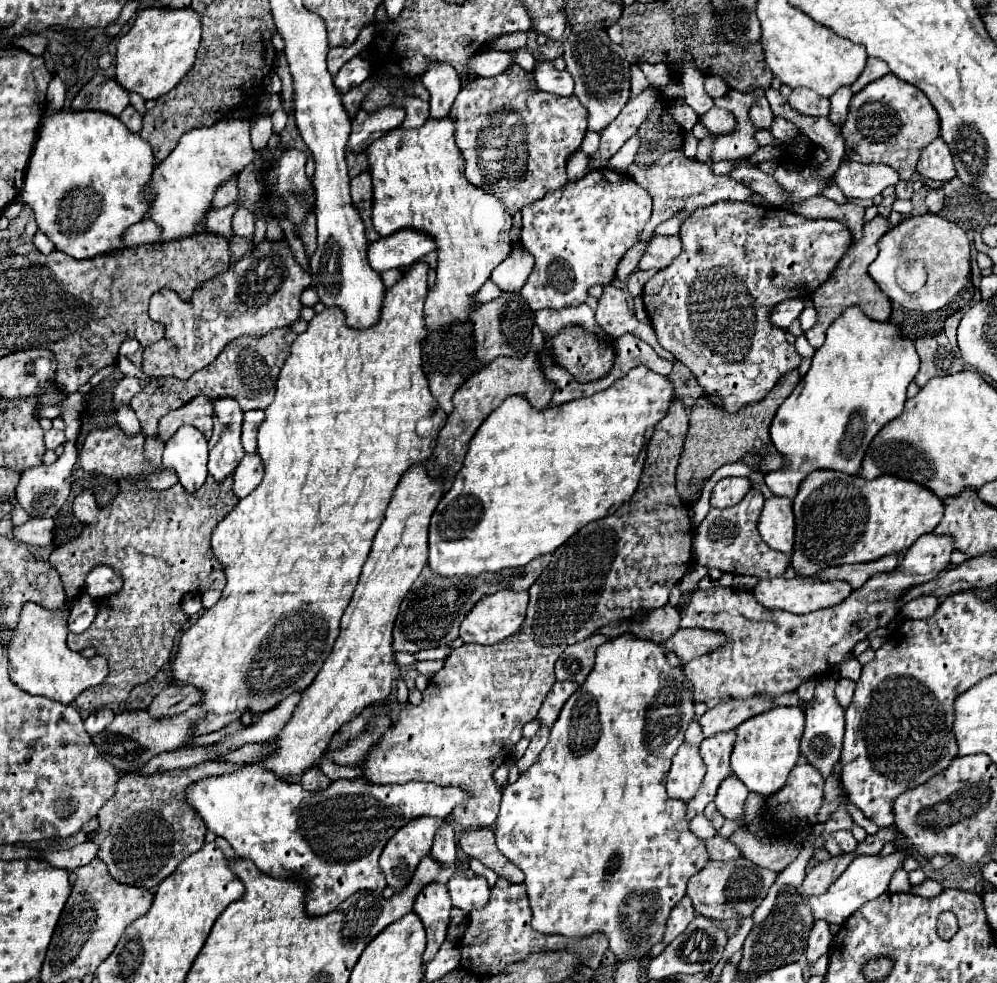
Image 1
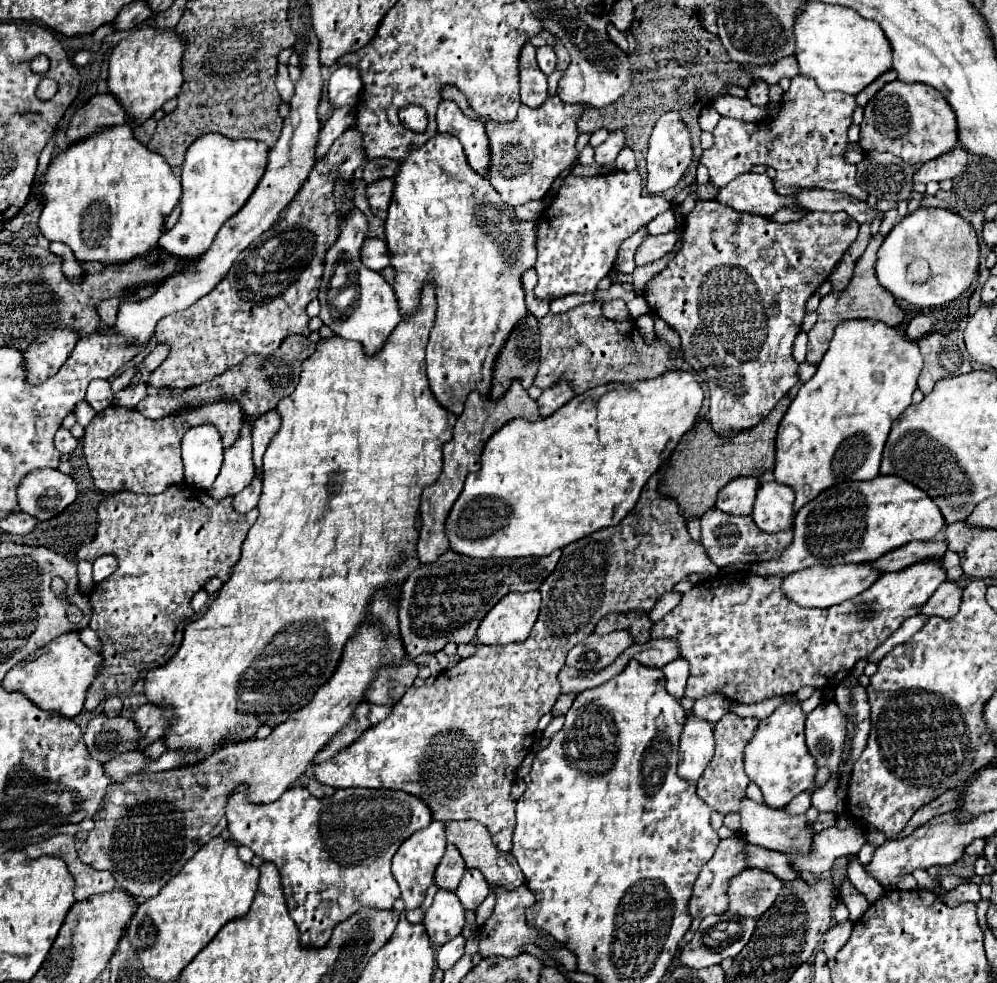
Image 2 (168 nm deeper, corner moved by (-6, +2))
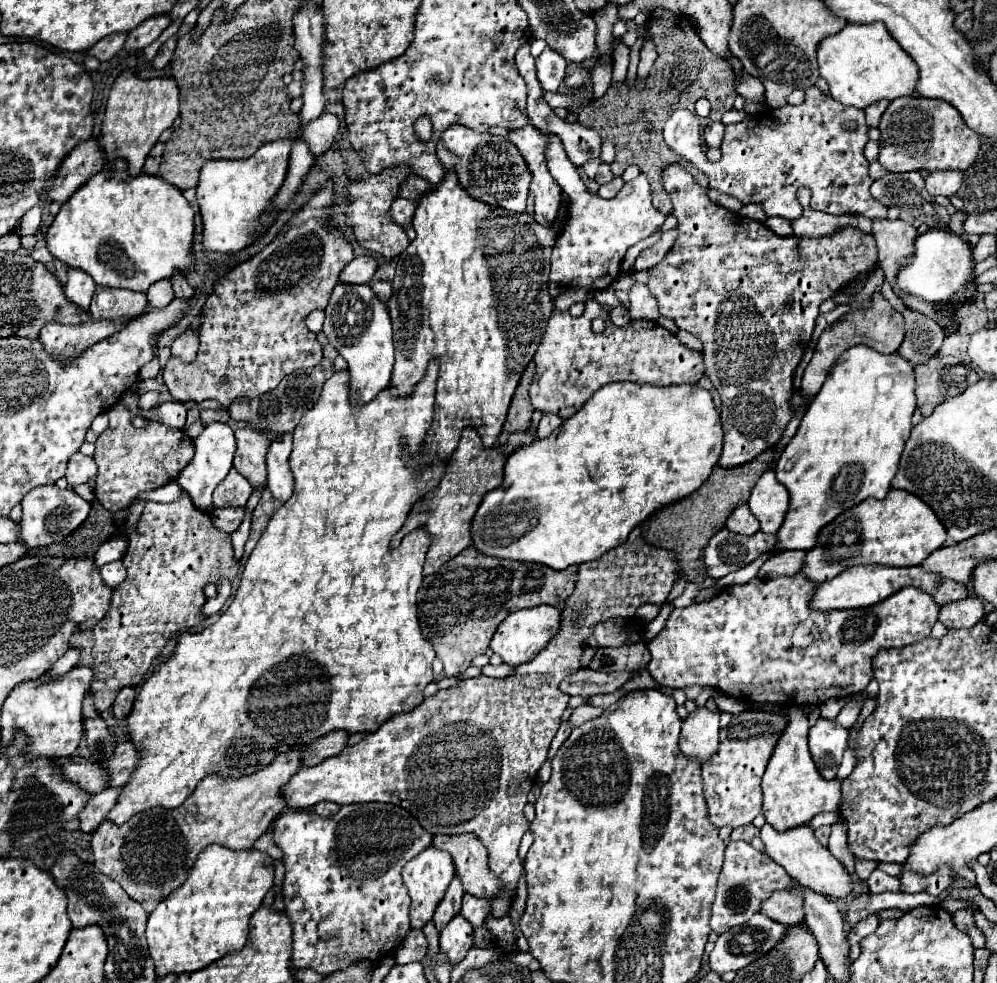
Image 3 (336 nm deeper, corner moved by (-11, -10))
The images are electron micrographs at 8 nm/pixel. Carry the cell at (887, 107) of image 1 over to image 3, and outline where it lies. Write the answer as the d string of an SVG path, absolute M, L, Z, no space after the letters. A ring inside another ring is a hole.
M899 97L889 103L879 123L879 163L887 171L965 171L977 157L981 139L965 125L963 117L945 101L925 97Z

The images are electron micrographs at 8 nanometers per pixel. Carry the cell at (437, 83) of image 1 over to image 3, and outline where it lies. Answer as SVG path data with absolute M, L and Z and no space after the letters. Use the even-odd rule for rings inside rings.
M451 125L443 131L441 141L437 143L437 157L445 169L455 169L461 185L479 201L485 201L495 207L509 211L525 211L527 193L529 193L529 171L525 171L525 161L513 149L505 137L493 137L487 133L477 133L463 125ZM507 193L513 193L513 199L505 199Z

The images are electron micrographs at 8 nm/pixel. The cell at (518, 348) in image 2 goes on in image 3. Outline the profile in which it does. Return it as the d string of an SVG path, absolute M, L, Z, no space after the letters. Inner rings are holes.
M531 361L515 389L515 395L511 399L511 405L509 405L509 413L507 413L507 419L505 419L505 425L503 425L503 431L499 435L499 441L507 441L507 435L513 433L513 431L523 431L529 427L531 423L531 415L533 415L533 405L529 401L529 385L533 381L533 375L535 375L535 361Z

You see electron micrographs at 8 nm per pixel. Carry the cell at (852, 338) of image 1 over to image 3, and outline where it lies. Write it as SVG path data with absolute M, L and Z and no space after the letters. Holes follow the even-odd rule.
M853 345L835 361L821 391L807 405L797 433L787 443L775 465L777 481L783 483L791 495L785 523L777 533L781 547L809 549L815 543L817 531L825 523L833 521L837 513L847 511L867 497L885 499L897 473L899 455L913 427L911 417L915 407L915 371L909 359L901 357L899 353L885 355L869 345Z

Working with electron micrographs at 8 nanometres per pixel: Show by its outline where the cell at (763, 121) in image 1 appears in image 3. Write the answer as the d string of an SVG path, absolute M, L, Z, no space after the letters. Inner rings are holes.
M743 75L737 81L737 93L745 97L745 101L761 101L765 97L765 87L759 79L753 79L751 75Z

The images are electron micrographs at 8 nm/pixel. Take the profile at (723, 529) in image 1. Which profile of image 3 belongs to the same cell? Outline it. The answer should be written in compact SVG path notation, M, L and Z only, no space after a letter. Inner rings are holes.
M729 529L717 531L709 545L705 547L705 567L707 575L713 579L725 577L731 571L737 571L763 553L775 553L777 551L777 537L765 535L763 531L757 531L751 537L731 533Z

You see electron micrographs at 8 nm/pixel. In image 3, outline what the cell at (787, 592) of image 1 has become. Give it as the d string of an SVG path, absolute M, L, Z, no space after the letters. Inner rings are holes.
M869 565L869 567L851 567L849 571L843 571L841 575L833 577L831 581L819 583L811 597L811 607L821 611L833 611L833 609L857 609L857 607L869 607L873 603L879 603L899 591L901 587L913 585L917 589L927 591L937 599L939 605L959 601L967 597L967 587L963 583L957 583L953 579L945 579L941 575L931 575L927 571L921 571L921 567L883 567L883 565Z

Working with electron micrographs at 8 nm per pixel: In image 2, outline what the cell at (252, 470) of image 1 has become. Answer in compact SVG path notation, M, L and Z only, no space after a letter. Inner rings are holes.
M254 477L254 481L240 491L236 497L232 497L232 507L236 509L236 513L248 513L250 509L254 509L258 505L262 493L262 481L258 477Z

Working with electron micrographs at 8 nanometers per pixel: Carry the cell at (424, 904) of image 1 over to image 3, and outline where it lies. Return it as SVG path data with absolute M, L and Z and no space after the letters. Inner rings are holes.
M461 915L453 917L441 929L439 945L453 965L459 963L467 955L467 951L473 947L473 927Z

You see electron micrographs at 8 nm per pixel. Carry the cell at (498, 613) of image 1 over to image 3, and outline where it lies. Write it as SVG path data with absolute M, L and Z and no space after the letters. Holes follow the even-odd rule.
M539 605L539 607L531 607L531 609L513 611L511 615L507 615L503 619L501 627L497 627L497 631L491 639L491 651L497 653L511 667L531 661L547 645L547 641L555 635L555 631L559 627L559 615L561 615L561 611L551 605Z

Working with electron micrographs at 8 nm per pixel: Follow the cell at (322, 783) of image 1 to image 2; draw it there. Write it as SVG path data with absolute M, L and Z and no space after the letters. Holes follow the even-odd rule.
M310 779L308 791L310 791L316 799L322 799L322 797L332 797L336 789L332 789L332 787L328 787L328 785L322 785L322 783L318 783L316 779Z

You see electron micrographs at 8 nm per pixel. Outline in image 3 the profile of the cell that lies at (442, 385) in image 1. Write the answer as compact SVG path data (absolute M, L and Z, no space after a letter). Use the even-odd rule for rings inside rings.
M455 169L447 171L435 189L419 197L413 229L417 237L397 257L393 295L387 301L395 333L393 393L409 393L409 387L413 385L413 381L409 381L409 371L425 371L427 361L439 357L441 369L435 395L435 421L427 435L425 453L449 457L465 427L475 427L483 445L491 447L501 433L513 391L537 351L543 325L551 317L547 275L557 235L551 227L539 225L527 213L493 209L491 205L473 199L459 183Z

